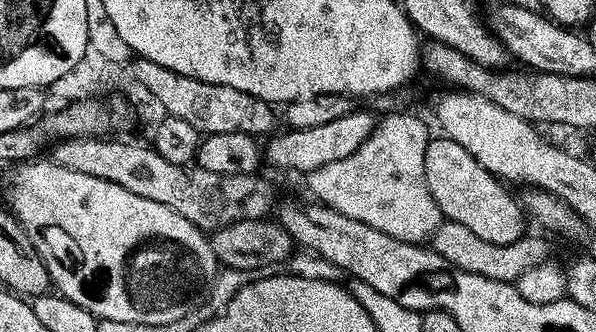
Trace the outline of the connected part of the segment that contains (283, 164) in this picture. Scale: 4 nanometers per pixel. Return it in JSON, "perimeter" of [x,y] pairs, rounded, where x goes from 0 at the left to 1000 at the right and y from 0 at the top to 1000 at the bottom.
{"perimeter":[[[594,325],[581,349],[567,349],[567,361],[554,361],[554,373],[532,373],[529,386],[498,392],[477,386],[477,395],[471,389],[448,419],[450,440],[446,428],[440,464],[446,488],[470,512],[498,512],[505,530],[515,530],[525,512],[539,512],[547,494],[584,476],[624,407],[633,364],[633,346],[624,346],[621,334]]]}

